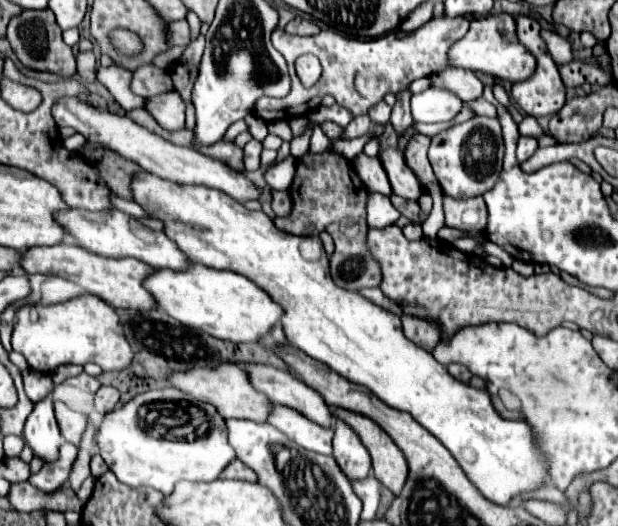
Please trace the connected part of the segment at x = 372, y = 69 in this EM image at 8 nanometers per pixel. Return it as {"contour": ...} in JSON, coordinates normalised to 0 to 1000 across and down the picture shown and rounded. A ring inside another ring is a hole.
{"contour":[[[751,30],[699,34],[686,49],[660,65],[625,65],[608,76],[570,76],[547,61],[521,57],[515,68],[472,68],[460,57],[440,61],[440,84],[466,114],[472,133],[472,183],[466,194],[414,194],[411,217],[427,232],[469,228],[476,221],[502,217],[524,183],[540,183],[544,194],[563,205],[573,221],[592,217],[602,198],[615,194],[625,175],[647,175],[667,152],[709,141],[725,129],[725,91],[757,61],[761,42]],[[489,103],[508,103],[521,122],[521,144],[505,167],[492,167],[476,137],[476,114]]]}

